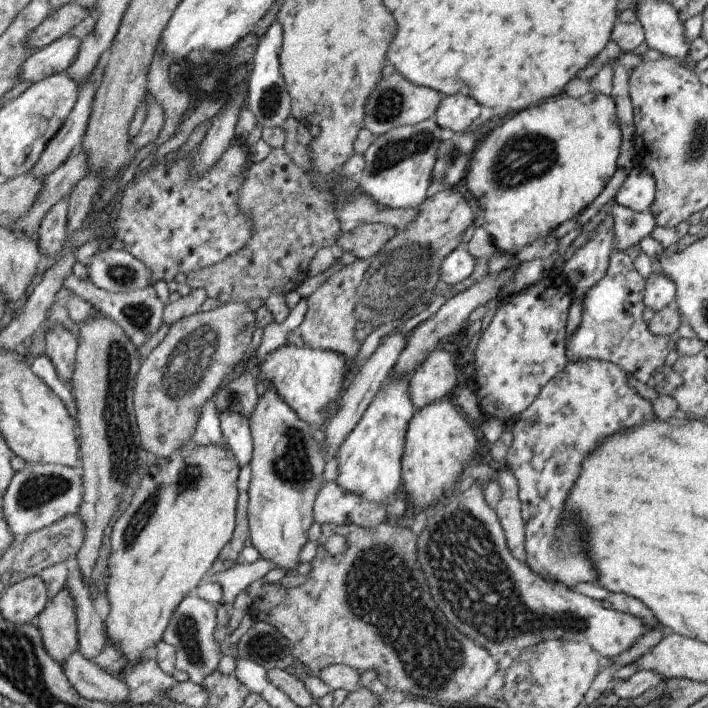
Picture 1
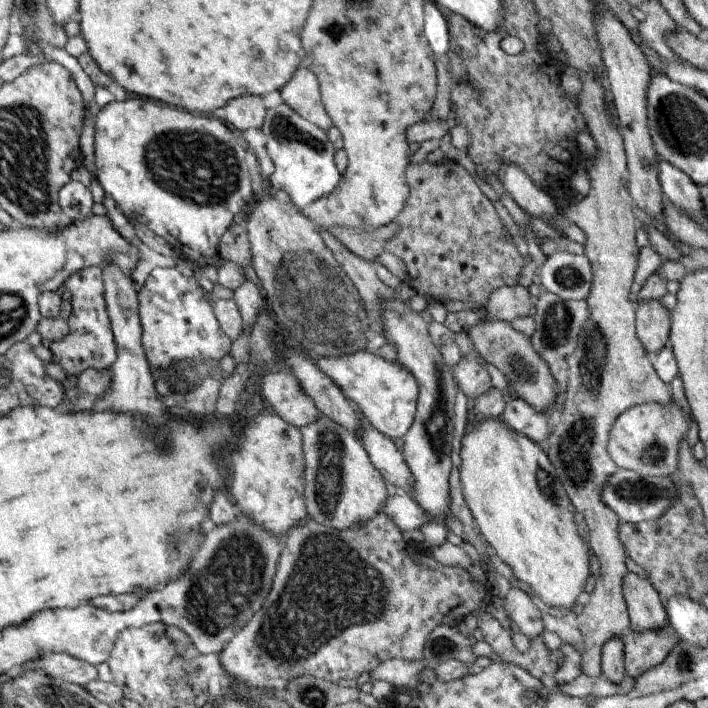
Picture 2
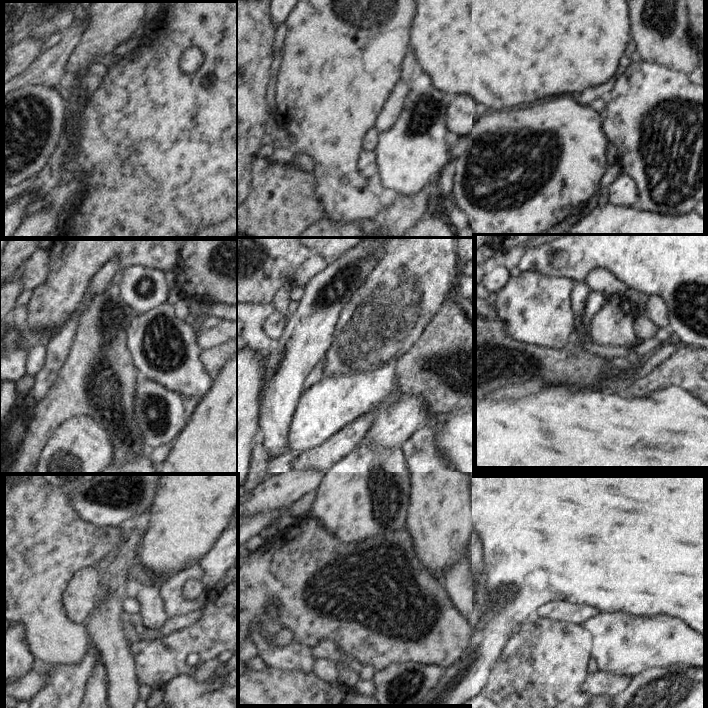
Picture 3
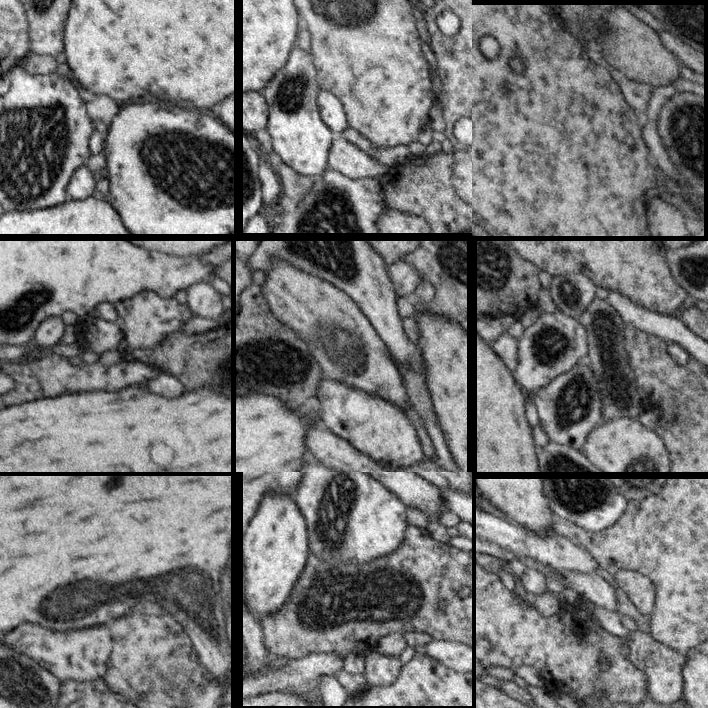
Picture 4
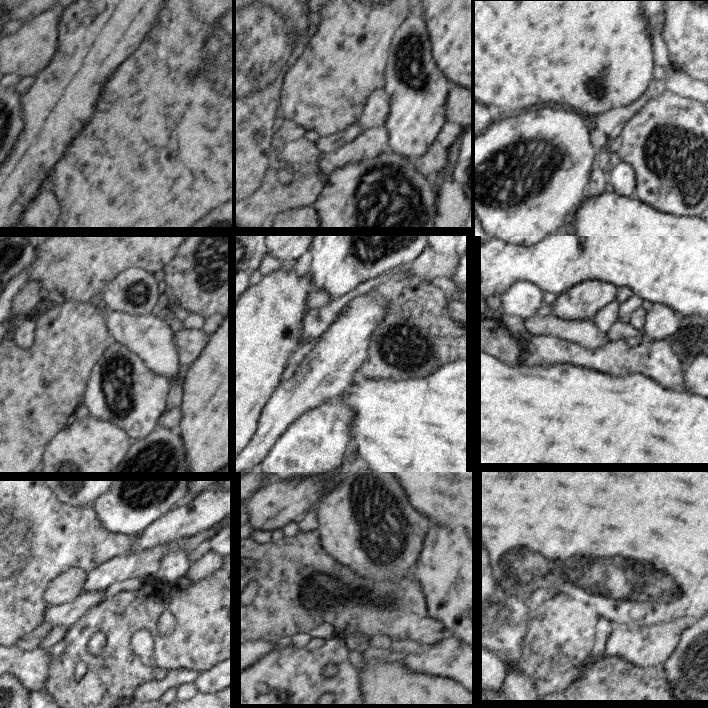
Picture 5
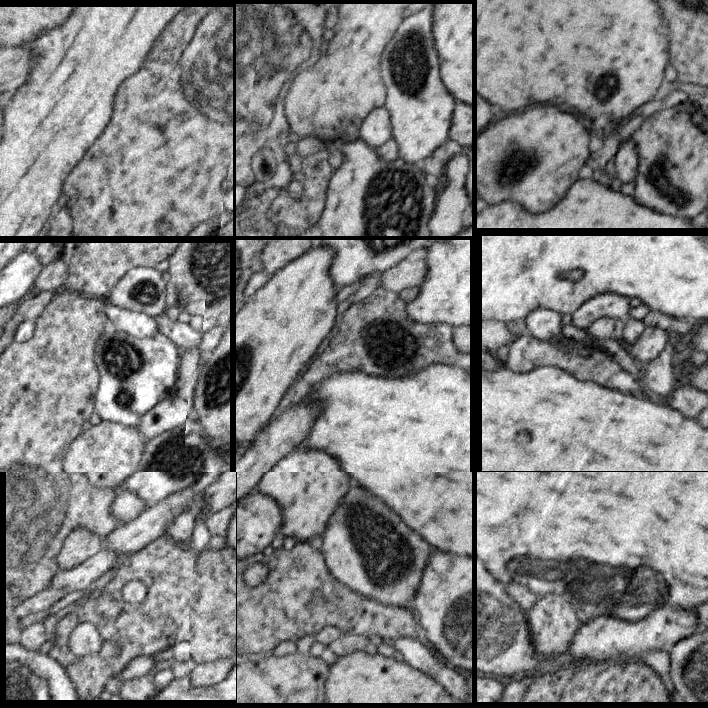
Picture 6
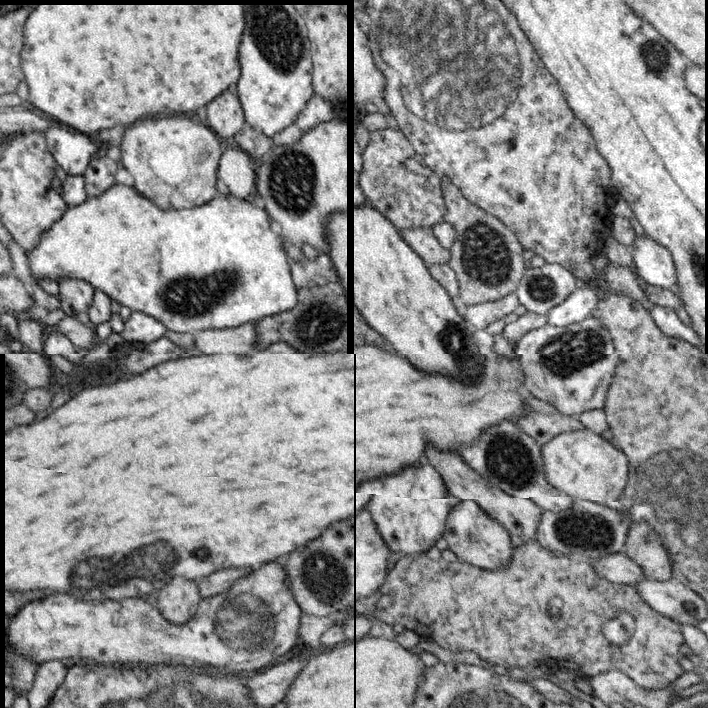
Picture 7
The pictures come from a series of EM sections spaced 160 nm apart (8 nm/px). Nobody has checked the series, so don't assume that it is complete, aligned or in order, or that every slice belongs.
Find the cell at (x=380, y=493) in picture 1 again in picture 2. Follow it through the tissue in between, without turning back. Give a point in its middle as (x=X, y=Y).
(x=341, y=488)

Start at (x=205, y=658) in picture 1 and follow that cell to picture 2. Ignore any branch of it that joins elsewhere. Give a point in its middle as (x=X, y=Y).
(x=519, y=606)

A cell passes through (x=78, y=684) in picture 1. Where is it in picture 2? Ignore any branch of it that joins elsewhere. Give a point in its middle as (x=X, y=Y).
(x=641, y=650)

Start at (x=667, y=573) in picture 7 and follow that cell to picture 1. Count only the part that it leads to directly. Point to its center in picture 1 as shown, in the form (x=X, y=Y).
(x=57, y=623)

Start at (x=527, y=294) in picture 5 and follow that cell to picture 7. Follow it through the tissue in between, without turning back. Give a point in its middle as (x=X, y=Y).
(x=140, y=329)

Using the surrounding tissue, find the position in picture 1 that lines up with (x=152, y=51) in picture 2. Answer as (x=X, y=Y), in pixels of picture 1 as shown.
(x=555, y=51)

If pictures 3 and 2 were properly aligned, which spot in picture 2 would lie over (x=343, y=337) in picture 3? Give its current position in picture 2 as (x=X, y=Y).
(x=366, y=335)

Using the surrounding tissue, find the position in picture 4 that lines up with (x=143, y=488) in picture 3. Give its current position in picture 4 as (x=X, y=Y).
(x=573, y=491)

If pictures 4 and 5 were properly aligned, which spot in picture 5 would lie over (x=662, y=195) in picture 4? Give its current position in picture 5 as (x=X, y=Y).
(x=35, y=181)

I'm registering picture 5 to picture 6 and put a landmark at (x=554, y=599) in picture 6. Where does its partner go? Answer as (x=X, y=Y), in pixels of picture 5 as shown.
(x=559, y=589)

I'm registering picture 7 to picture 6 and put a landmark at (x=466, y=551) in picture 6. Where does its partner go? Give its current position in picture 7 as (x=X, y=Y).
(x=254, y=549)

